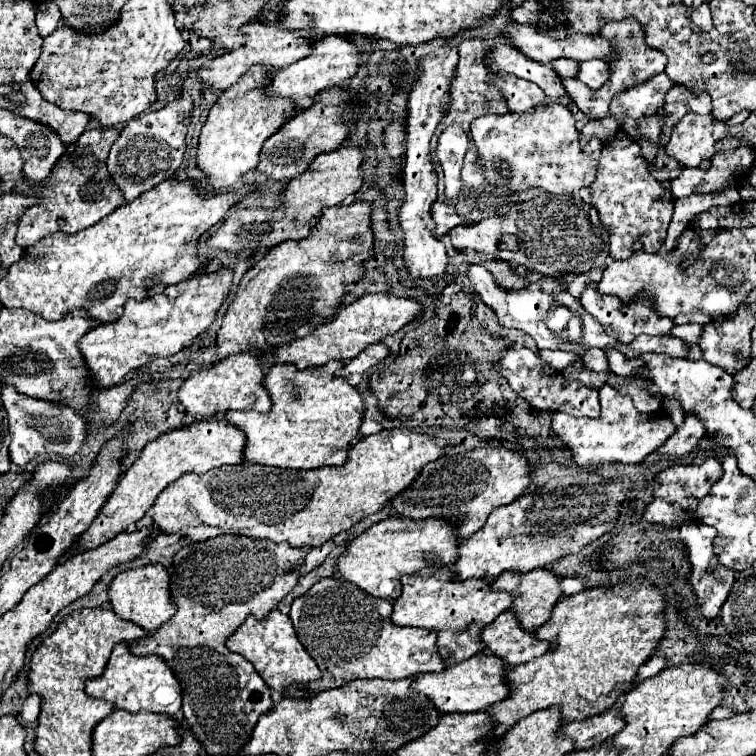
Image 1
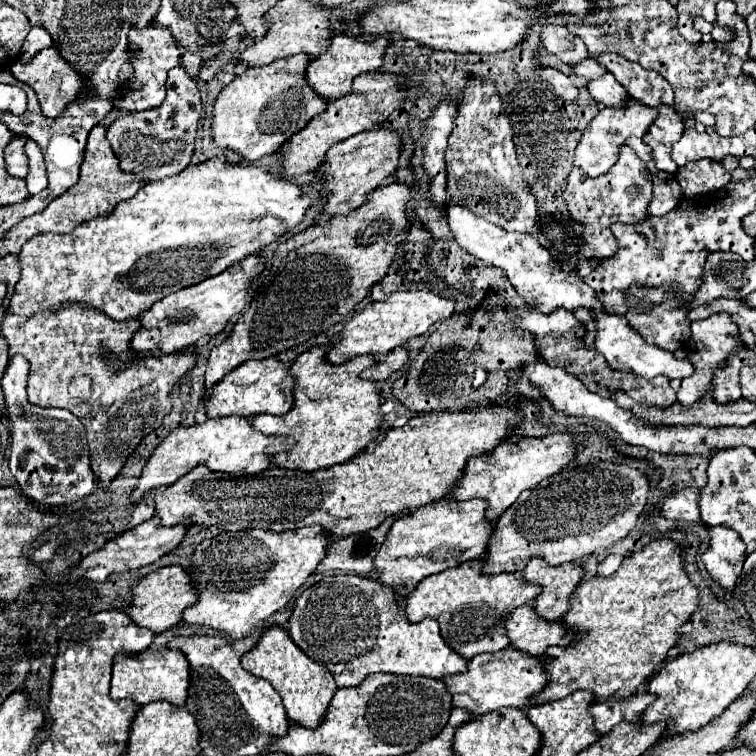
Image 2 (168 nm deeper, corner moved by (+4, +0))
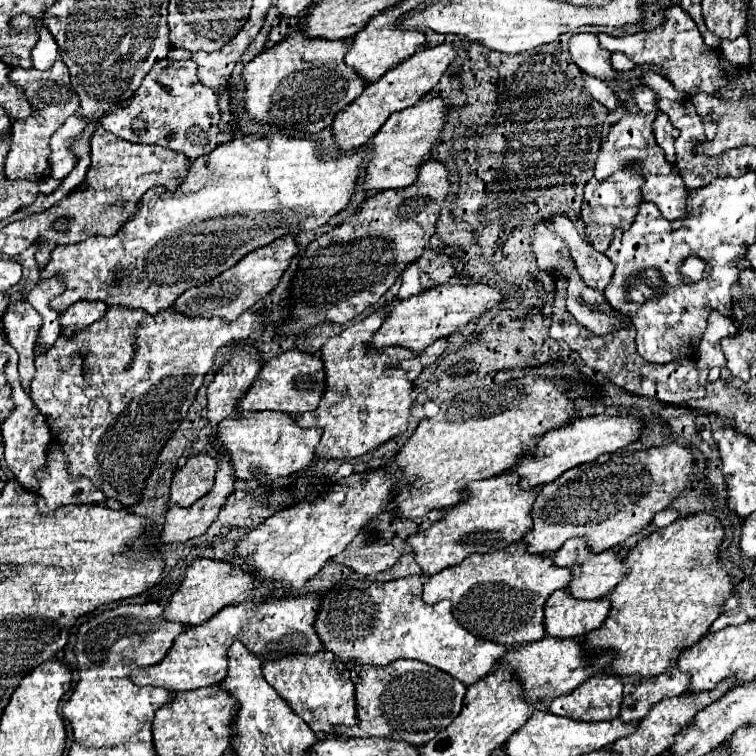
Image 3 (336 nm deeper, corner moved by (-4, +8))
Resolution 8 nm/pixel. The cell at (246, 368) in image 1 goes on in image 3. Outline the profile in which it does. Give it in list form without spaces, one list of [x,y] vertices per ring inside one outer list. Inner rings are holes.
[[[286,350],[280,356],[266,362],[252,388],[248,388],[246,396],[236,402],[238,412],[258,412],[258,410],[280,410],[286,414],[304,414],[314,410],[324,394],[324,366],[318,356],[306,354],[302,350]]]

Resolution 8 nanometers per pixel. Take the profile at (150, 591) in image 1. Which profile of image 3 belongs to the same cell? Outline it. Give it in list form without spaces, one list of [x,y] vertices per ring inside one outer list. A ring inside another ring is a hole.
[[[208,558],[194,560],[186,570],[180,588],[170,594],[168,604],[164,608],[164,620],[180,622],[186,626],[196,626],[208,620],[212,614],[220,612],[226,604],[246,598],[252,584],[254,584],[252,574],[240,566],[232,566],[228,562],[218,562],[218,560],[208,560]]]

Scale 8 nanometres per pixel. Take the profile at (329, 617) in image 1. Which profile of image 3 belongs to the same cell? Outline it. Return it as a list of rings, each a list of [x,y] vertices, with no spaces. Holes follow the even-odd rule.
[[[404,576],[388,582],[348,578],[340,588],[332,588],[332,592],[328,590],[320,596],[320,612],[314,628],[320,634],[324,650],[338,656],[348,670],[356,666],[382,668],[398,658],[412,658],[448,672],[466,686],[490,674],[506,650],[464,630],[454,620],[448,600],[434,606],[424,604],[420,576]]]

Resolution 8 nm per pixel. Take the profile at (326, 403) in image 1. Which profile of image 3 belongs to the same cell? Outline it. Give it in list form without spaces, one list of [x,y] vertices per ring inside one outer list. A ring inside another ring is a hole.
[[[378,310],[370,314],[368,318],[360,320],[358,324],[342,330],[340,334],[332,336],[324,346],[322,346],[322,362],[324,362],[324,372],[326,372],[326,390],[324,396],[318,404],[316,410],[300,414],[298,424],[300,426],[318,426],[322,428],[322,438],[320,444],[316,446],[316,458],[358,458],[380,444],[388,442],[392,436],[398,436],[406,430],[408,424],[408,408],[412,404],[410,390],[412,382],[406,378],[406,372],[398,368],[398,358],[402,348],[372,348],[368,342],[372,340],[372,334],[382,326],[386,318],[386,310]]]

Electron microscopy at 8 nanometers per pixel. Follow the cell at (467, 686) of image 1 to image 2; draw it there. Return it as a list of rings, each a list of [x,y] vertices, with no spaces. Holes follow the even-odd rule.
[[[506,648],[500,652],[474,656],[468,662],[468,672],[448,676],[444,678],[444,684],[448,684],[456,708],[466,708],[474,716],[480,716],[500,708],[526,710],[530,706],[530,698],[540,694],[548,684],[548,674],[544,670],[544,660],[540,656],[532,656],[516,648]]]

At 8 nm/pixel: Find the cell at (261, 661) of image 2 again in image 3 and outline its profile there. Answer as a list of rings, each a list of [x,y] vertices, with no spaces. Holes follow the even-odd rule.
[[[332,652],[316,654],[288,654],[280,660],[266,660],[262,664],[266,682],[290,704],[290,708],[314,730],[334,734],[334,724],[356,724],[354,686],[348,678],[350,672]]]

